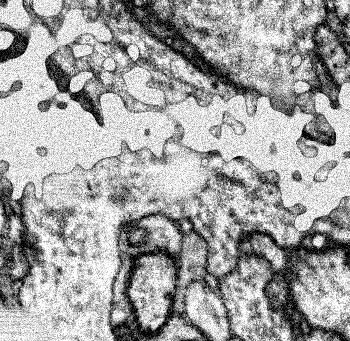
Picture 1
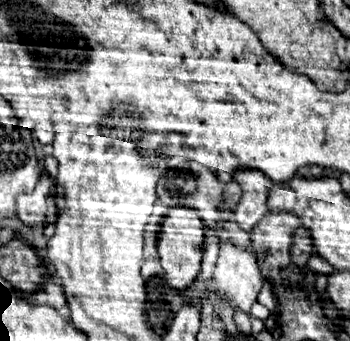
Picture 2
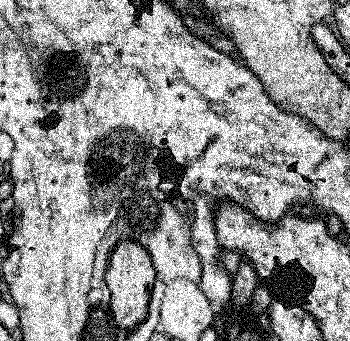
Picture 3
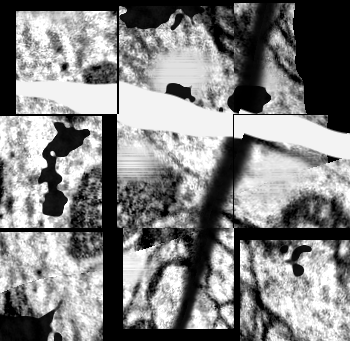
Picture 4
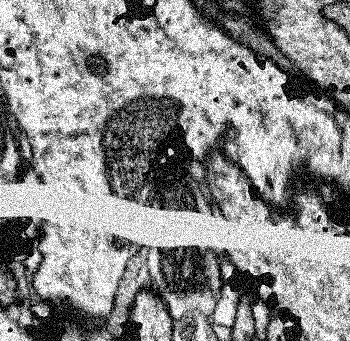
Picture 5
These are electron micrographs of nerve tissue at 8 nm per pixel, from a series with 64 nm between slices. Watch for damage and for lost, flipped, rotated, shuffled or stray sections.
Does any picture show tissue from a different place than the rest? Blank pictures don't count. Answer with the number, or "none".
none

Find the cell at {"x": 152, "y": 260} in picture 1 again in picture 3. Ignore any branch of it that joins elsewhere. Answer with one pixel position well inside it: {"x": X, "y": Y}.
{"x": 131, "y": 277}

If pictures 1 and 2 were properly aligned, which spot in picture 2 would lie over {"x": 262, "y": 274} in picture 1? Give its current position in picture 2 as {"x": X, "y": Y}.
{"x": 293, "y": 222}

